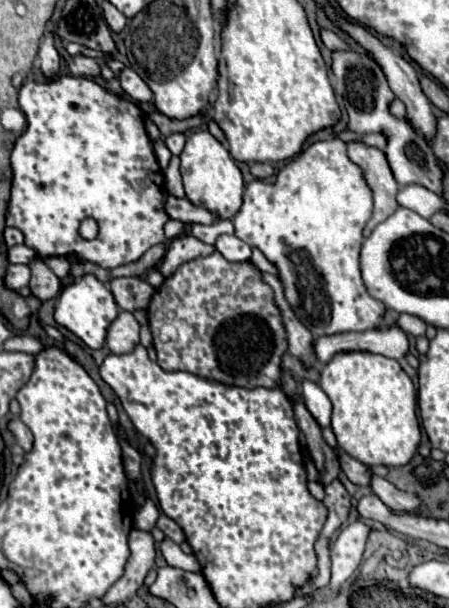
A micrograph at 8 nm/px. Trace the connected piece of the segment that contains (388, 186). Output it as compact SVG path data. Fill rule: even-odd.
M349 143L347 155L355 165L361 167L365 183L373 191L373 215L363 229L363 235L367 237L375 225L383 223L383 219L393 215L395 209L399 207L395 201L395 195L399 191L399 183L393 179L393 173L387 165L383 151L367 147L363 143Z

